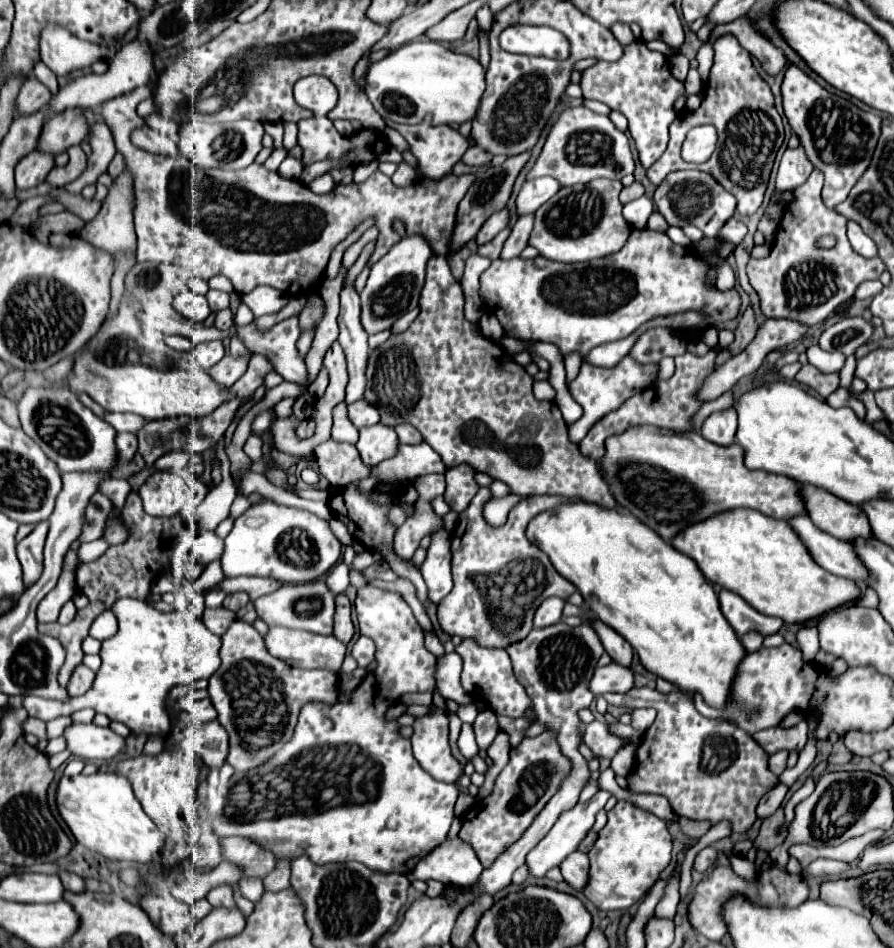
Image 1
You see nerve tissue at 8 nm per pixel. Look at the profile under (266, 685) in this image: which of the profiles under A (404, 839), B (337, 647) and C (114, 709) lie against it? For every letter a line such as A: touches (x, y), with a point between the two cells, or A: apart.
A: touches (292, 734)
B: touches (296, 666)
C: touches (219, 656)

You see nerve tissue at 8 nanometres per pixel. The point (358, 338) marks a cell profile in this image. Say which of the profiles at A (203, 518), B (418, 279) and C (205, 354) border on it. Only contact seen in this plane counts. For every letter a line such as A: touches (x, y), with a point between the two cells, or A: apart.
A: apart
B: touches (360, 316)
C: apart

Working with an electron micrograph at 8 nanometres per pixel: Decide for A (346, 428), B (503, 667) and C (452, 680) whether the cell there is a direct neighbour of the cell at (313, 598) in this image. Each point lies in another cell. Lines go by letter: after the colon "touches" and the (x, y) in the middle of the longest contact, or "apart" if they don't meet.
A: apart
B: apart
C: apart

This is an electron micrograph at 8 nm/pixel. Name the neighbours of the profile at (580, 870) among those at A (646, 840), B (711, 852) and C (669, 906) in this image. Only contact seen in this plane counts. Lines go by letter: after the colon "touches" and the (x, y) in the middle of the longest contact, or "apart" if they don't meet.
A: touches (587, 871)
B: apart
C: apart

